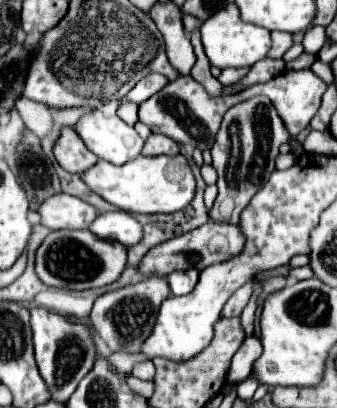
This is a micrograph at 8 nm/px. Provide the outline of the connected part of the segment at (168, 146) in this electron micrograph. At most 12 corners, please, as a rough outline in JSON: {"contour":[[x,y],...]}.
{"contour":[[163,134],[145,140],[143,156],[179,154],[179,144]]}

